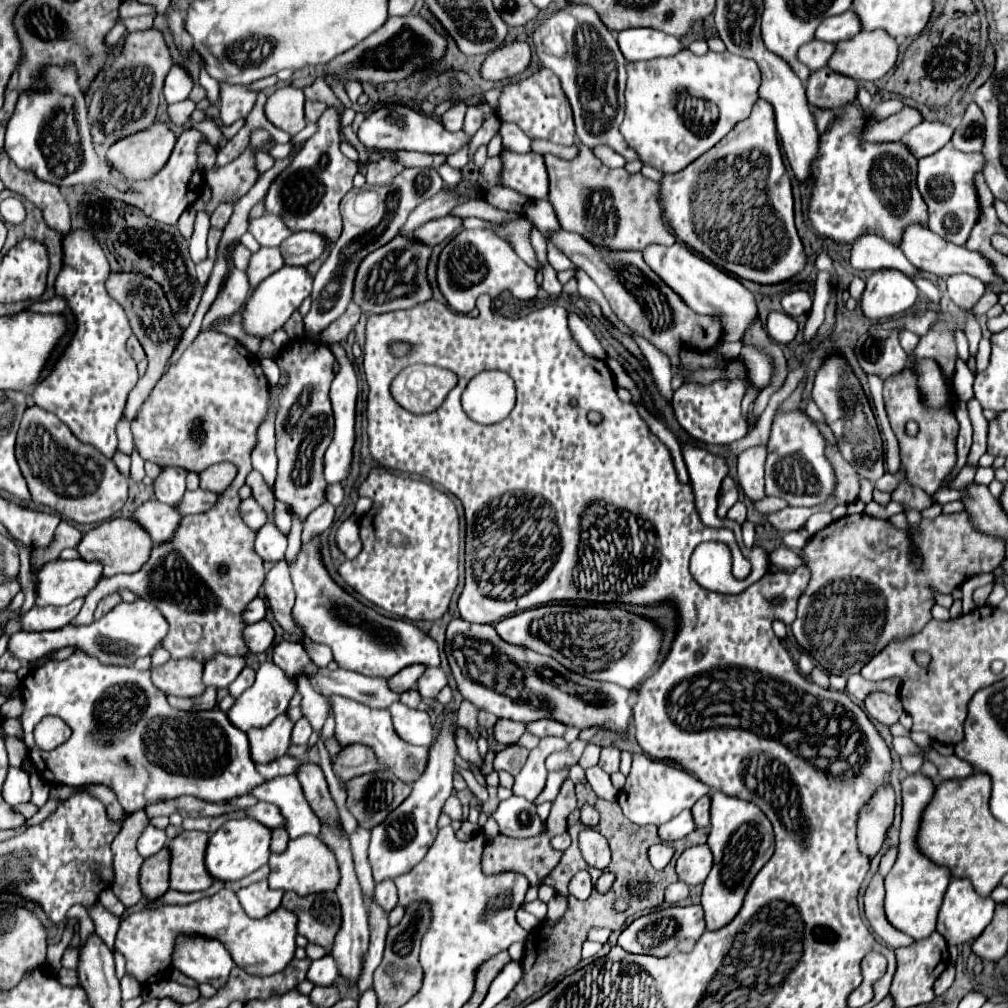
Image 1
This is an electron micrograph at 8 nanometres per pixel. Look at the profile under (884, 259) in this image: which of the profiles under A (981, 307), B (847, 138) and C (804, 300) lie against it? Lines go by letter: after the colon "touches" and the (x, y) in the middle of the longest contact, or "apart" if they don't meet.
A: apart
B: touches (877, 236)
C: apart

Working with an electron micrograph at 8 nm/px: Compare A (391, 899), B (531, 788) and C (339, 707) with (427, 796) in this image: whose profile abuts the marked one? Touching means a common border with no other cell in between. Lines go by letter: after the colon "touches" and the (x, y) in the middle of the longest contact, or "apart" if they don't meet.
A: touches (385, 878)
B: apart
C: touches (425, 769)

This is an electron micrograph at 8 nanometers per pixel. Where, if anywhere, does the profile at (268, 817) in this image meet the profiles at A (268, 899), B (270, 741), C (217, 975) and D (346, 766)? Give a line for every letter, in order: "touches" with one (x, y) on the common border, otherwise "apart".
A: apart
B: apart
C: apart
D: apart

